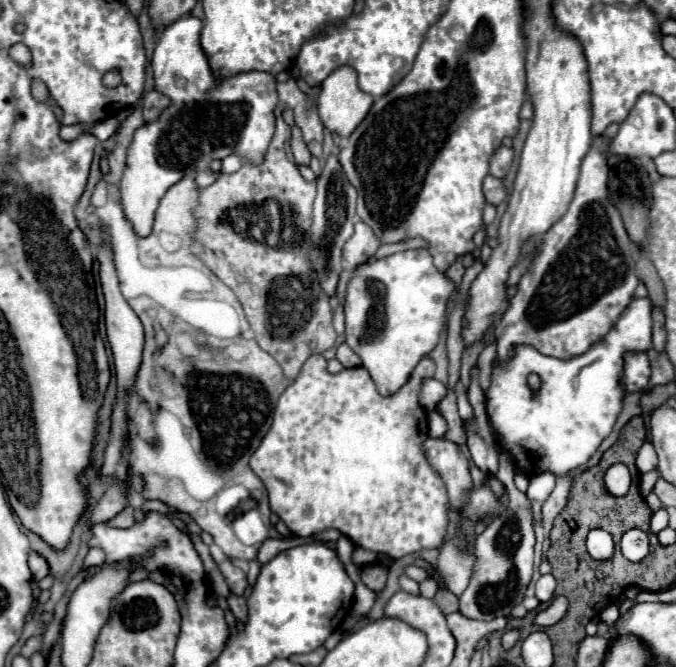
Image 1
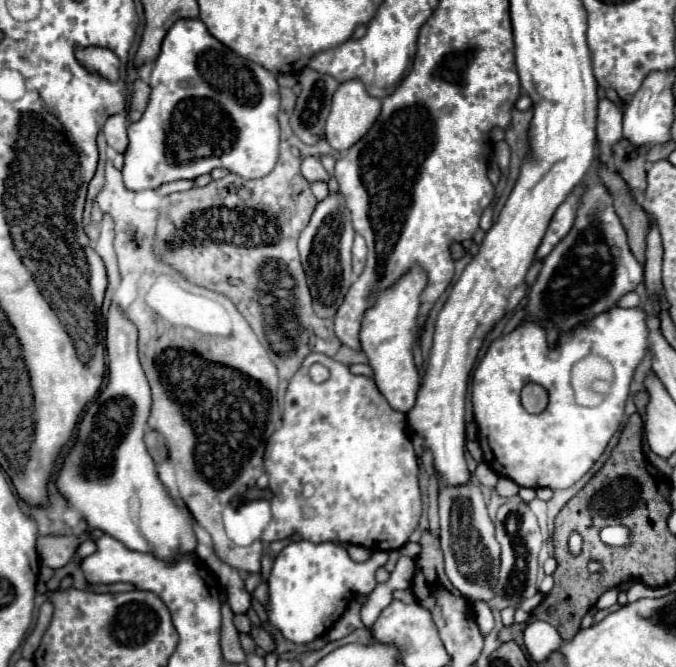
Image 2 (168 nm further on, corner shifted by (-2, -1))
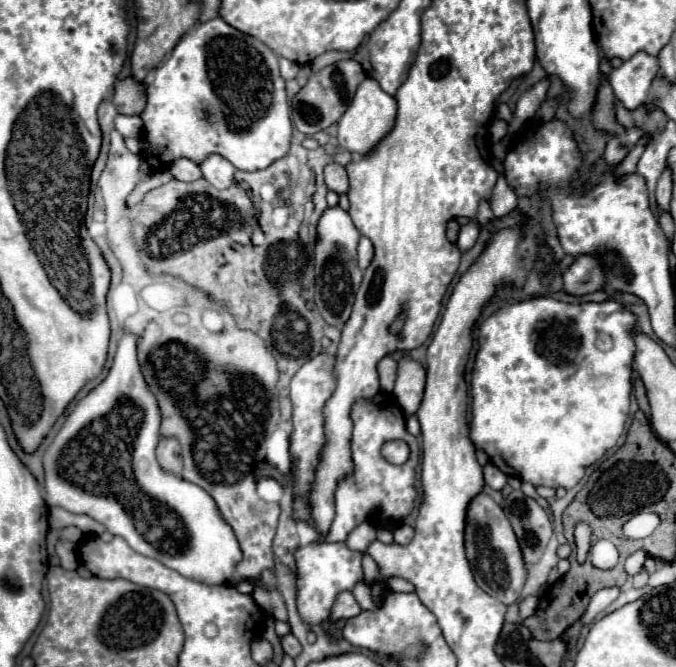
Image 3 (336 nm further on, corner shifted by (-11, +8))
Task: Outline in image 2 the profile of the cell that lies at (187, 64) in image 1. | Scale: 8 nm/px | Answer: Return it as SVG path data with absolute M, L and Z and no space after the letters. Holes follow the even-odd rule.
M182 18L166 34L150 78L150 104L142 118L128 126L130 144L124 152L124 186L132 192L154 190L182 178L198 178L214 168L224 168L242 178L266 176L278 160L278 110L280 94L276 76L266 68L236 56L230 48L212 38L200 18Z

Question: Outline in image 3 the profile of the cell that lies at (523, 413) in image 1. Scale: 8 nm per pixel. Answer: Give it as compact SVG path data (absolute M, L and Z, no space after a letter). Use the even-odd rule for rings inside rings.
M535 297L527 299L515 305L507 305L497 309L493 315L489 315L483 323L479 323L479 349L475 355L475 367L471 375L471 423L469 423L469 437L475 443L477 449L485 451L489 459L509 477L517 477L519 481L531 483L531 485L545 485L553 489L571 489L575 487L583 475L585 469L599 461L611 447L615 447L617 439L625 431L625 421L629 413L629 401L631 401L631 363L635 353L635 341L633 341L633 327L637 323L637 317L627 311L619 301L603 301L603 303L563 303L551 297Z

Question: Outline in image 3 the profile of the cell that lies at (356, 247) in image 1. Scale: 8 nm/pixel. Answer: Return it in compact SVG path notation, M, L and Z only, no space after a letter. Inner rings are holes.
M361 237L359 241L359 267L365 271L373 259L373 245L367 237Z

